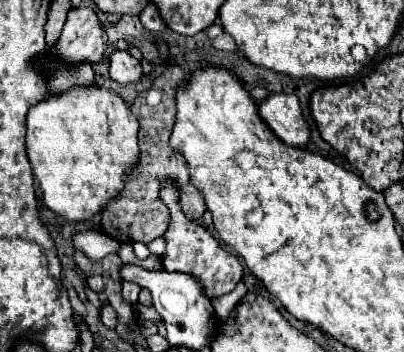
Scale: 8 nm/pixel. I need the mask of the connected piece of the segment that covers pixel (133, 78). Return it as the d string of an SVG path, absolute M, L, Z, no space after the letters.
M114 51L110 57L110 77L120 83L120 85L128 85L128 83L138 83L142 77L142 65L138 59L134 59L130 53L126 51Z

